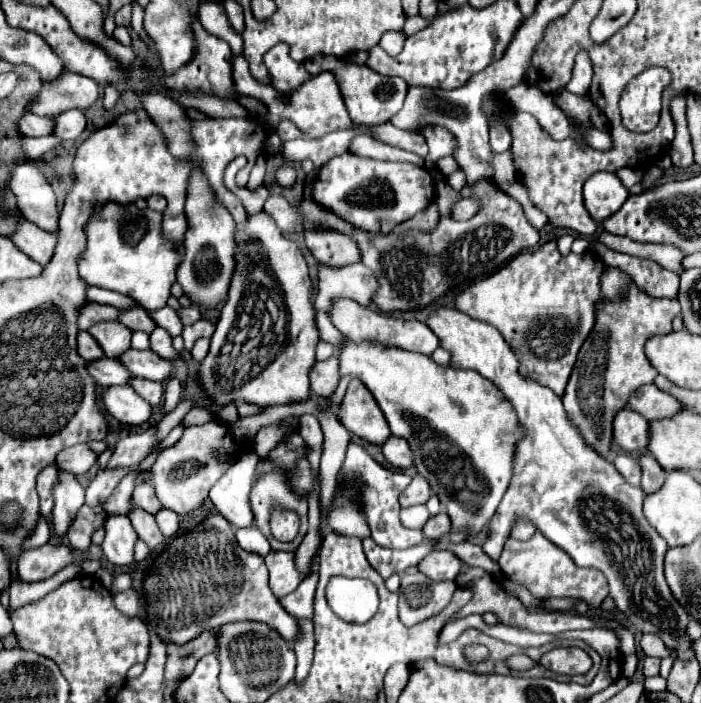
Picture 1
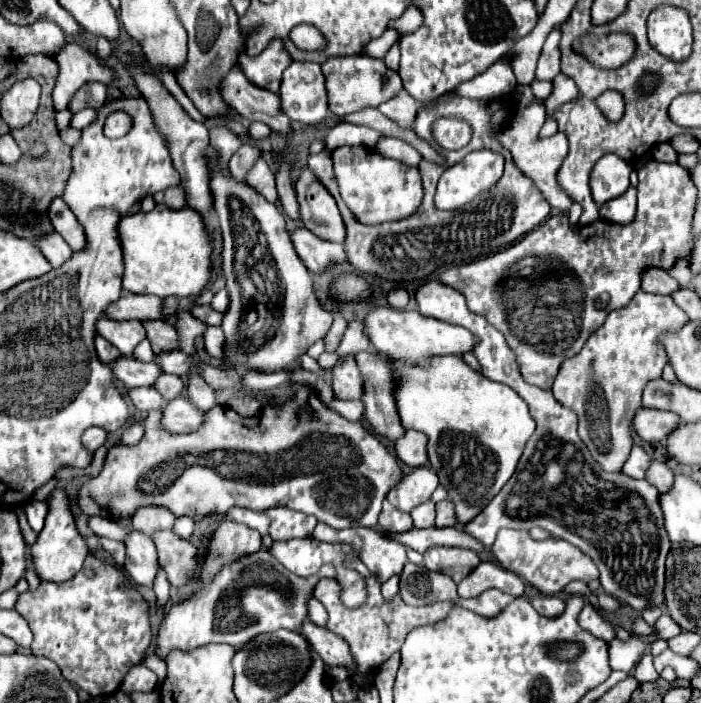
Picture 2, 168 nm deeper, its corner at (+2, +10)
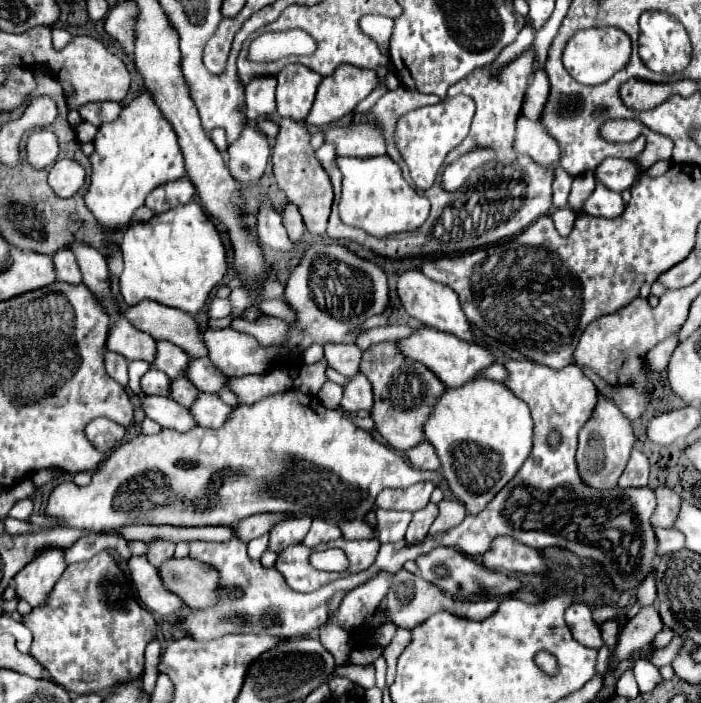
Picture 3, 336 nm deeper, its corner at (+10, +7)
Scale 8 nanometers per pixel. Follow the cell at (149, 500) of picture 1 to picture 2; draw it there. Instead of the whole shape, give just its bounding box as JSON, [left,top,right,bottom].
[133,506,175,536]

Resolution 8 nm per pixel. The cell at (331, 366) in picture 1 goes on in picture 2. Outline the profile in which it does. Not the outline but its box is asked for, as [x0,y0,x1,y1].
[331,356,361,400]

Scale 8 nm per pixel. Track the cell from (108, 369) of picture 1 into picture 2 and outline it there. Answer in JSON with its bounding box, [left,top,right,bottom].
[109,356,161,388]

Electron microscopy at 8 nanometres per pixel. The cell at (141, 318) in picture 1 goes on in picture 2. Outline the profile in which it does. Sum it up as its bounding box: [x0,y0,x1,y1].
[143,320,177,352]

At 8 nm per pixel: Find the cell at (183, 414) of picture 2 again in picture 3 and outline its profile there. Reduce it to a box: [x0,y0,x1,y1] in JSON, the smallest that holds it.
[191,393,233,429]

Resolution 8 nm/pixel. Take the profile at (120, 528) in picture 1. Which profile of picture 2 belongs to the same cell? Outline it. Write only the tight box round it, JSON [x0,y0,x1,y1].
[125,528,157,586]

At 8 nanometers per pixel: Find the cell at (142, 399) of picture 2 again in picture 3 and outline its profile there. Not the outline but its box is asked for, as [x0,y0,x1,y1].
[141,395,197,433]

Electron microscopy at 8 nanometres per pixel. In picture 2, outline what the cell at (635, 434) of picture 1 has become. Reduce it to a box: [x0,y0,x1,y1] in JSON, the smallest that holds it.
[631,408,679,444]

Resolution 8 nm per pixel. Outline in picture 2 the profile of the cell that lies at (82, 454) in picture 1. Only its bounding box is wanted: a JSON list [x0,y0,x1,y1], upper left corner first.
[81,428,107,452]

